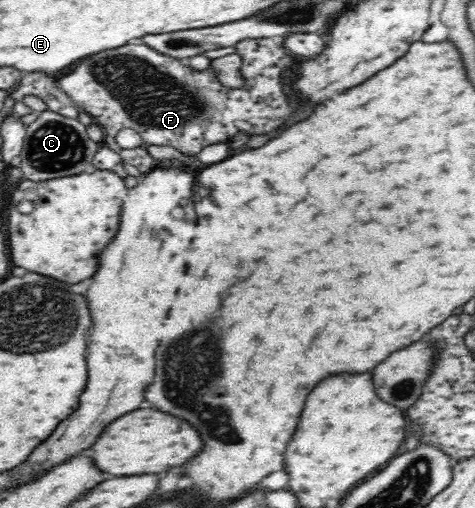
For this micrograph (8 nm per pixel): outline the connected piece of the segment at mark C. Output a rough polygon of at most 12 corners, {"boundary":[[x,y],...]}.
{"boundary":[[47,109],[25,126],[16,165],[46,181],[96,171],[101,143]]}

